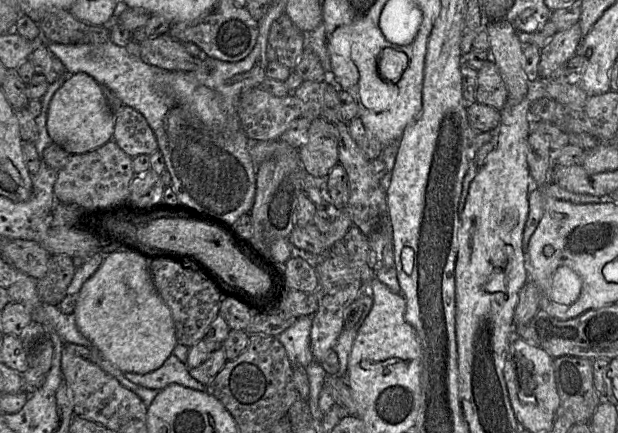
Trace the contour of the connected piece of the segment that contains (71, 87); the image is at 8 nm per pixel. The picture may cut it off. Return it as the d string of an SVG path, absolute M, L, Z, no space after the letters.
M86 73L70 74L51 99L47 130L53 143L70 155L90 152L111 141L114 132L114 113L109 107L103 87Z

